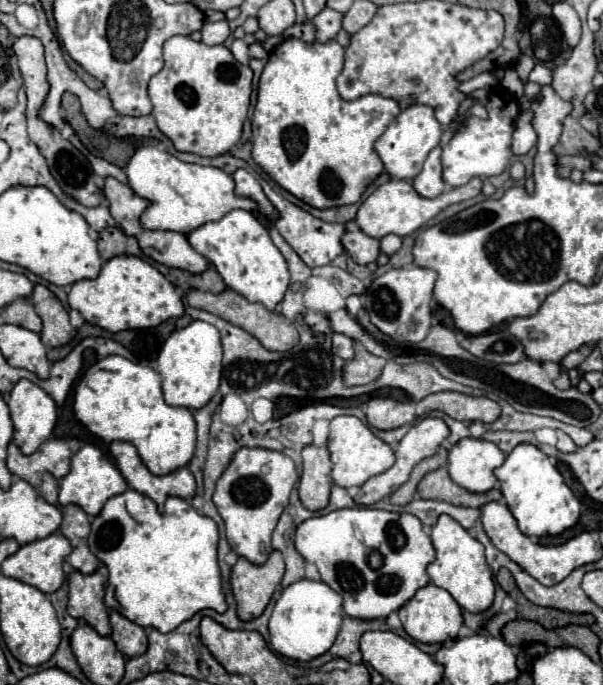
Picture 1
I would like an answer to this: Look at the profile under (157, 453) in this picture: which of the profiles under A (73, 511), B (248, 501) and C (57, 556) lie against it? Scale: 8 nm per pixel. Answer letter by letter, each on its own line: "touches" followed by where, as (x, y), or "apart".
A: apart
B: apart
C: apart

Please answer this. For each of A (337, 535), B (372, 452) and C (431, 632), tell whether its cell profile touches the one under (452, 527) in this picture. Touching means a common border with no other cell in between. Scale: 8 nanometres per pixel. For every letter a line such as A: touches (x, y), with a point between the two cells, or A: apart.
A: touches (432, 560)
B: apart
C: touches (449, 594)

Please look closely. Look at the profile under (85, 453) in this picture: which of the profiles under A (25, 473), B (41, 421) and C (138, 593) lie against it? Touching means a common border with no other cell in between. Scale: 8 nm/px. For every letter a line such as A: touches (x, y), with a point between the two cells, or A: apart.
A: touches (70, 462)
B: apart
C: touches (107, 500)

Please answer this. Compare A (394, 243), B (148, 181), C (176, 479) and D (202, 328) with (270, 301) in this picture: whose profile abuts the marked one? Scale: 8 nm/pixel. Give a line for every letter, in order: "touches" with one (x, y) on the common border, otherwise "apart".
A: apart
B: touches (221, 217)
C: apart
D: apart

